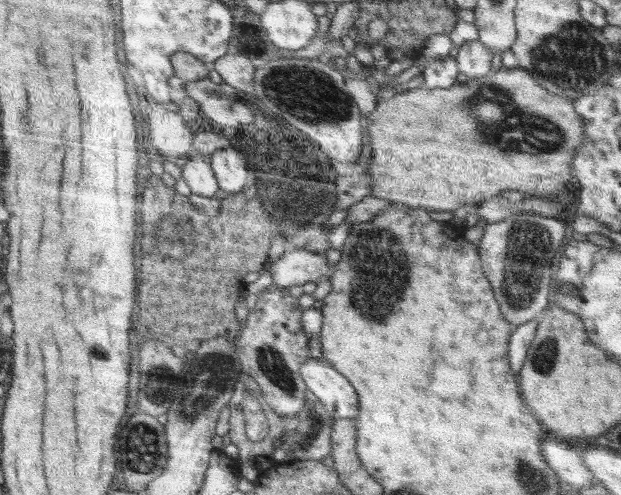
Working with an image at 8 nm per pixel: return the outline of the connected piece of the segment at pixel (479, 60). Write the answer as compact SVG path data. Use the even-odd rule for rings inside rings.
M478 39L464 43L458 51L457 68L471 78L480 78L491 72L493 51L483 45Z

